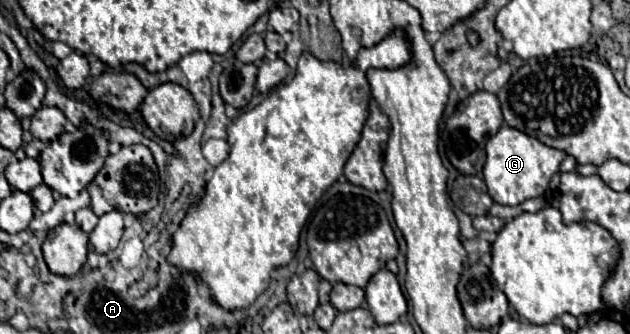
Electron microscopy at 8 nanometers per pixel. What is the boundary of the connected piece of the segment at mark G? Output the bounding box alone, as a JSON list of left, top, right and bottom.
[483,124,565,206]

